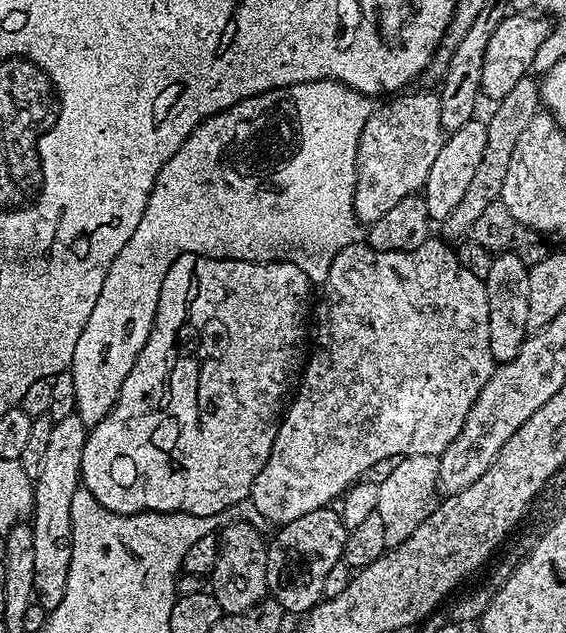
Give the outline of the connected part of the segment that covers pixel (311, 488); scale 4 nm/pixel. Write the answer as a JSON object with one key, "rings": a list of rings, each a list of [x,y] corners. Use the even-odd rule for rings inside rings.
{"rings":[[[430,237],[422,245],[418,245],[418,249],[413,251],[379,251],[373,247],[368,246],[367,242],[361,241],[358,243],[351,243],[346,249],[342,249],[342,253],[338,253],[338,257],[334,257],[334,261],[330,265],[330,273],[326,277],[326,281],[322,285],[321,293],[318,295],[318,303],[320,299],[320,308],[315,308],[314,311],[314,342],[310,347],[310,354],[307,356],[303,376],[294,392],[291,396],[290,402],[287,404],[286,410],[280,421],[280,428],[278,433],[274,437],[274,449],[270,449],[270,457],[266,461],[266,465],[262,465],[262,469],[258,473],[258,477],[254,477],[254,485],[252,486],[252,493],[250,500],[254,507],[258,509],[258,513],[261,514],[269,524],[276,523],[275,525],[283,525],[294,521],[298,517],[306,517],[306,513],[314,513],[314,509],[322,509],[329,505],[335,504],[337,500],[343,496],[344,492],[357,482],[368,470],[370,465],[377,464],[378,461],[385,460],[386,457],[397,456],[402,454],[418,455],[428,454],[439,456],[444,452],[450,443],[454,441],[462,429],[466,425],[466,417],[470,413],[470,409],[474,405],[474,401],[478,401],[478,393],[482,393],[482,389],[486,385],[486,381],[490,381],[493,371],[496,370],[498,364],[496,358],[492,356],[492,350],[490,349],[490,305],[486,305],[486,289],[484,288],[484,280],[474,277],[474,273],[470,273],[470,269],[466,269],[462,265],[462,261],[458,261],[453,244],[445,241],[440,237]]]}

